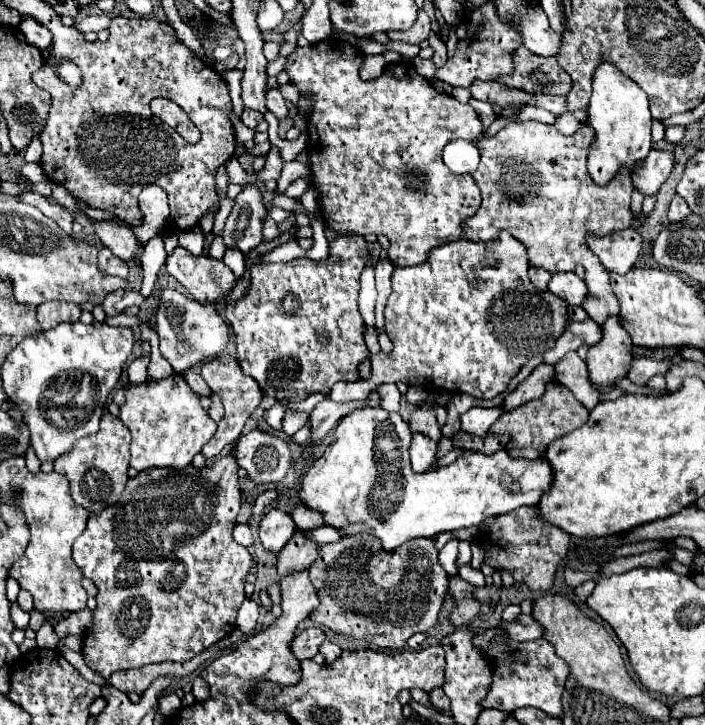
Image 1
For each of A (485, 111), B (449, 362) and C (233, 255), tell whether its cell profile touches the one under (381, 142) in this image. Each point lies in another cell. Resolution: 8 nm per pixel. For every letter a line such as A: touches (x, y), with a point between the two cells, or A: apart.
A: touches (478, 115)
B: touches (428, 254)
C: apart

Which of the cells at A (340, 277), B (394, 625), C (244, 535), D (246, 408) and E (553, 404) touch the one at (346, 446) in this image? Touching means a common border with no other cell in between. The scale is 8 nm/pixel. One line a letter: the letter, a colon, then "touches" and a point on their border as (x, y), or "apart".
A: apart
B: touches (381, 541)
C: apart
D: apart
E: touches (520, 458)

